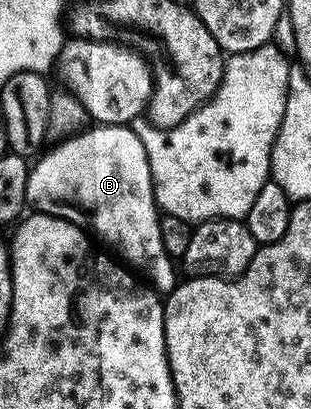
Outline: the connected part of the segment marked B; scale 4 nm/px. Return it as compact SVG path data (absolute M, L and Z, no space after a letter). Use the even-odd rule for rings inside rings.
M94 124L67 140L61 141L57 146L59 147L54 152L48 153L44 158L39 157L30 166L30 175L26 185L27 203L31 207L34 206L35 211L54 214L58 218L67 218L69 222L74 222L95 235L98 233L104 241L110 242L109 249L123 263L133 267L159 295L170 295L180 278L179 275L174 275L175 259L170 258L168 252L164 252L164 240L160 240L160 224L158 223L160 211L158 203L154 200L150 161L144 144L136 136L134 129L129 125Z

